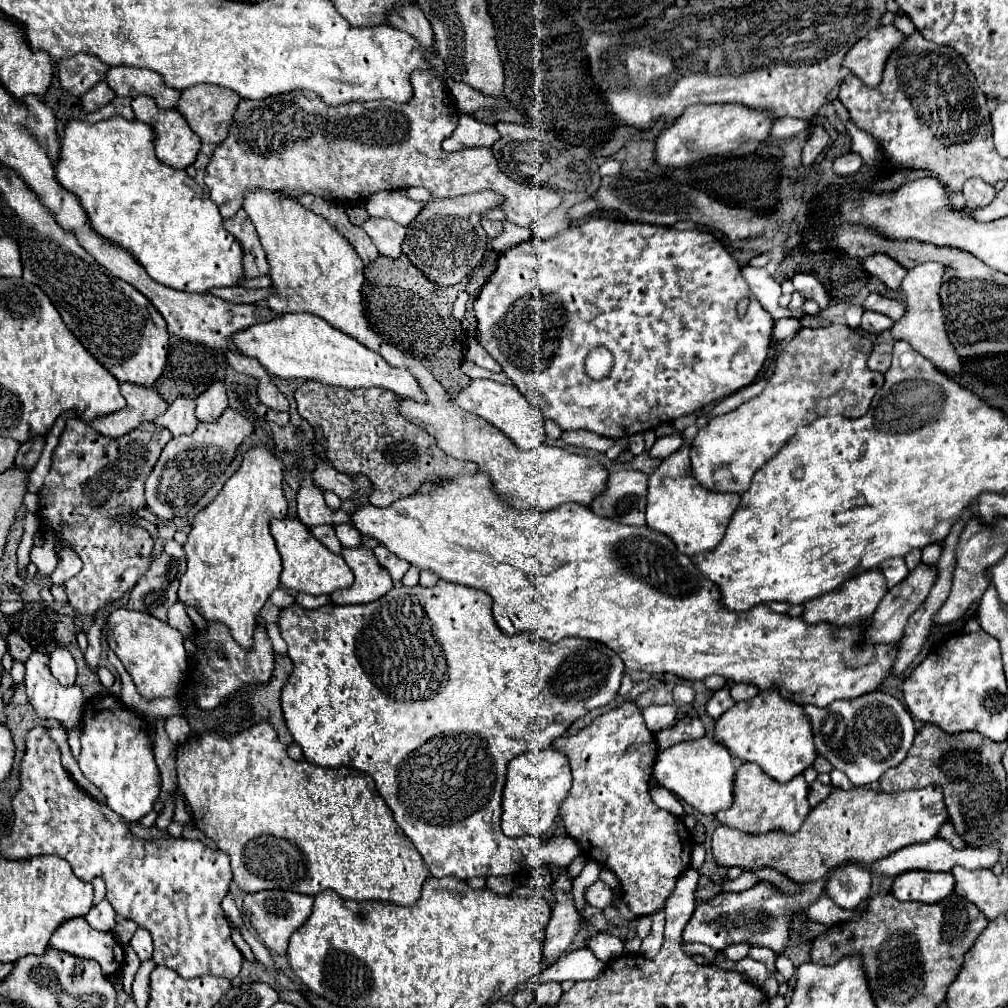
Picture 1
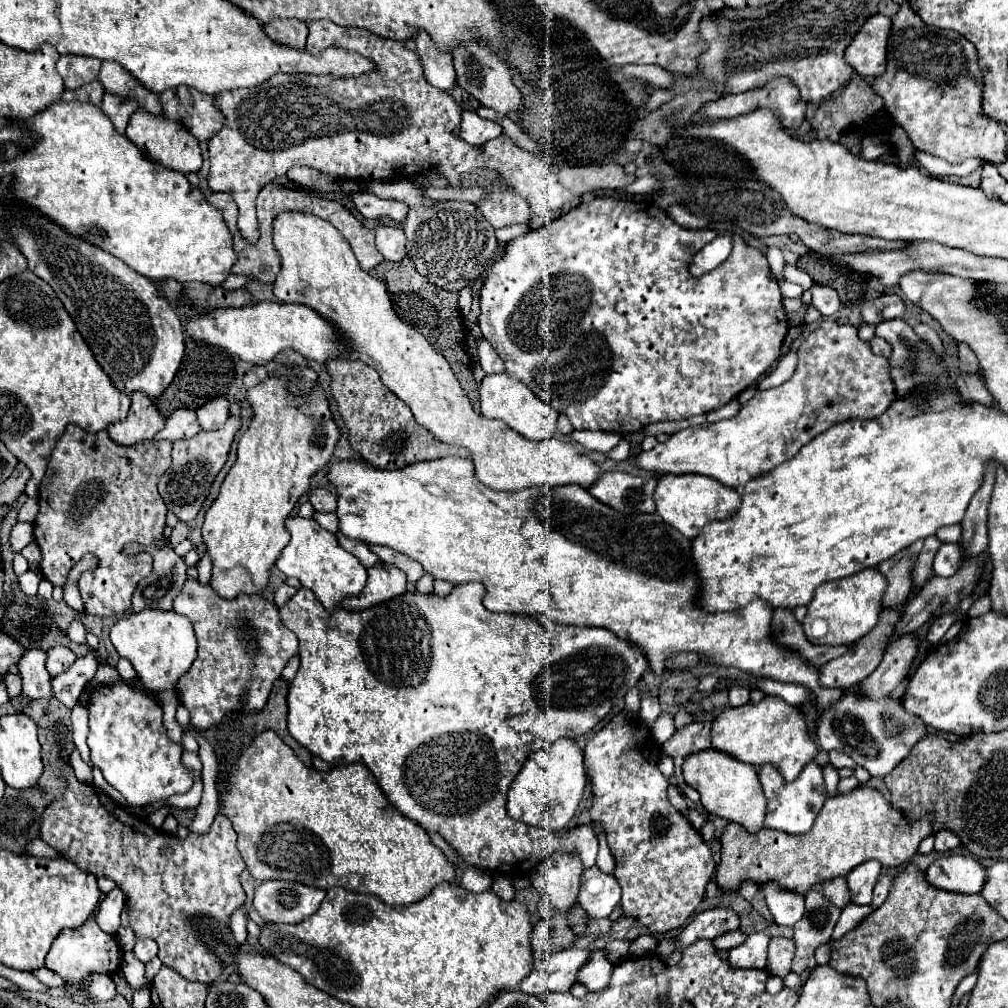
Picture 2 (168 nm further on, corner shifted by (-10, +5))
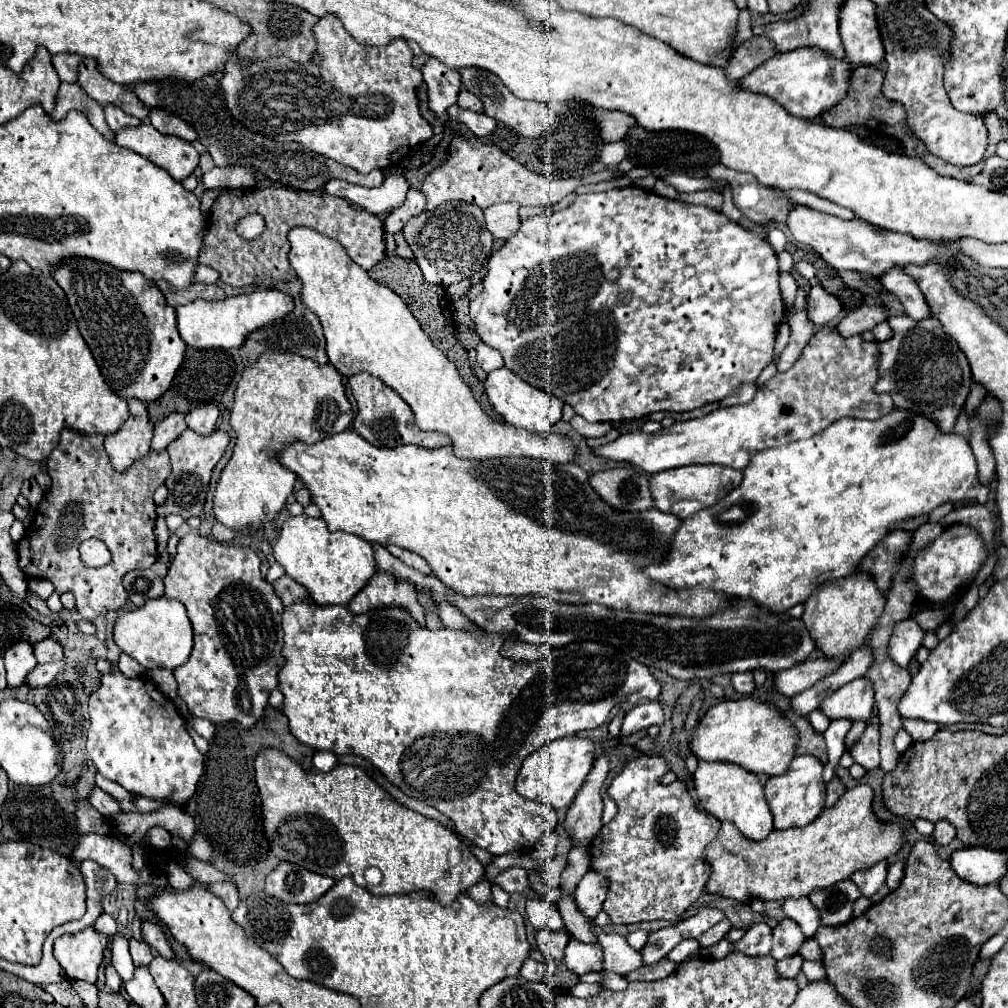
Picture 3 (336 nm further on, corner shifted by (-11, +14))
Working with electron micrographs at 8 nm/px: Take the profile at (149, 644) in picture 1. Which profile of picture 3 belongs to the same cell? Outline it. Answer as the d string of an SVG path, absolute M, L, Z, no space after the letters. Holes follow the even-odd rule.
M168 598L148 600L142 608L120 614L114 624L114 642L122 652L132 656L144 668L168 668L174 670L184 664L192 652L192 626L186 614L186 608Z

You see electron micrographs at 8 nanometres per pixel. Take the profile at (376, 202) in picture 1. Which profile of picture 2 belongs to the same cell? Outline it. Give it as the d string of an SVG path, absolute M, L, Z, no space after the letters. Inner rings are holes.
M355 193L355 195L351 195L351 203L355 205L355 209L365 219L401 223L407 217L407 205L405 203L379 199L379 197L371 195L371 193Z

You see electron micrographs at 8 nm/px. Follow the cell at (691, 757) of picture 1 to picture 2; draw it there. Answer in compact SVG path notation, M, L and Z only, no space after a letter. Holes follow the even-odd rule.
M707 749L685 757L683 779L689 787L697 789L697 793L701 795L701 803L709 815L739 823L749 833L757 833L763 827L765 795L761 791L761 783L757 779L755 767L747 763L739 763L731 755L721 755L715 749Z

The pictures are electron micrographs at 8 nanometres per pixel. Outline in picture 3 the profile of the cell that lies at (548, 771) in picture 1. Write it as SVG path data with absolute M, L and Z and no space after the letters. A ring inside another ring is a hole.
M566 736L554 742L544 744L536 752L532 752L524 762L516 778L516 792L534 802L542 802L552 806L554 810L568 808L574 802L574 796L582 788L590 768L594 762L594 744L588 738Z

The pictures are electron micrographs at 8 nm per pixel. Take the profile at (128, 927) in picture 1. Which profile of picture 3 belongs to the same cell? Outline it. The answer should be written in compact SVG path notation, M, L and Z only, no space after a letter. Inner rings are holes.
M116 934L112 938L112 966L118 970L118 974L122 976L124 982L128 982L132 978L134 972L134 964L128 952L128 938L124 938L122 934Z

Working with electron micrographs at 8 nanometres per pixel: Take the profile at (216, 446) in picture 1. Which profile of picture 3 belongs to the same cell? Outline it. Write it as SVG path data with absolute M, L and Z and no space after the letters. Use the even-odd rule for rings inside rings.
M184 430L184 434L180 434L180 438L176 438L172 442L172 446L168 446L168 454L170 454L170 460L172 460L172 472L166 478L168 500L162 508L158 508L160 516L178 514L186 520L186 518L198 516L202 512L204 498L206 498L206 492L208 492L210 474L212 474L214 466L218 464L218 460L222 458L222 454L226 452L228 442L230 442L230 434L224 432L224 430L214 430L208 436L196 434L194 430Z

